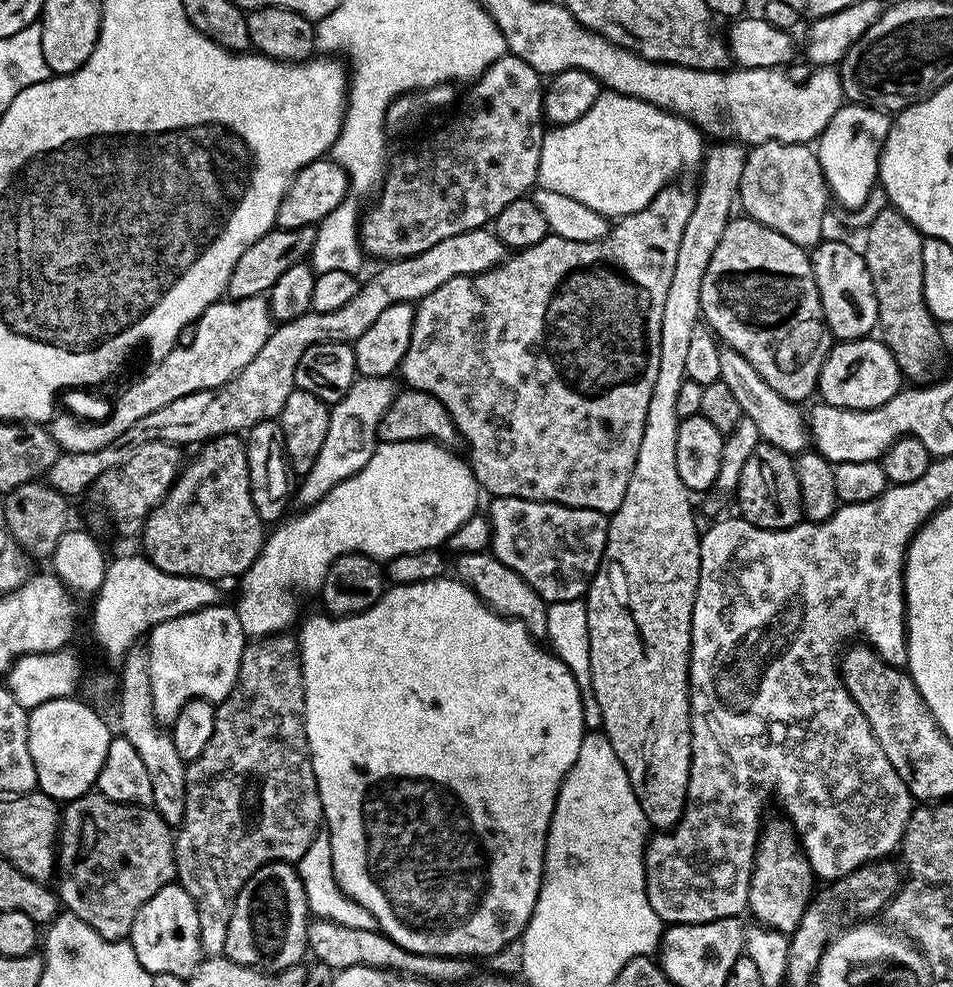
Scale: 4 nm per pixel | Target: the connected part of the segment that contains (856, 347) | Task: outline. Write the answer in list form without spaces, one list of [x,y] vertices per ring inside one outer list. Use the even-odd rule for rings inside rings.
[[[880,338],[842,340],[833,343],[826,362],[822,362],[818,396],[832,407],[866,411],[890,402],[902,387],[900,367],[888,345]]]

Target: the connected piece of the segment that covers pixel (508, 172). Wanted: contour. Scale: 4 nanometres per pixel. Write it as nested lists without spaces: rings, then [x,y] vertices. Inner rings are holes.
[[[507,52],[502,58],[496,59],[480,77],[477,77],[472,87],[474,87],[472,90],[472,110],[438,129],[426,142],[416,147],[413,152],[404,152],[401,156],[394,157],[393,155],[391,157],[383,181],[378,188],[378,195],[371,201],[371,204],[373,203],[372,209],[369,212],[367,209],[359,219],[360,247],[369,257],[370,255],[377,256],[380,262],[401,260],[407,256],[418,254],[422,250],[430,250],[430,246],[434,246],[434,242],[442,242],[442,238],[454,238],[454,234],[462,234],[475,228],[491,225],[496,216],[502,214],[505,206],[510,206],[510,202],[527,197],[537,187],[540,174],[540,159],[542,158],[541,146],[546,131],[543,119],[544,84],[542,76],[532,66],[524,62],[522,58]]]

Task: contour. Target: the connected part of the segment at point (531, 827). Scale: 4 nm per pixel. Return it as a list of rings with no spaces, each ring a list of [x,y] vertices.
[[[441,578],[422,582],[421,584],[397,584],[389,587],[374,606],[357,616],[341,616],[339,618],[327,614],[312,616],[304,624],[304,629],[298,632],[300,645],[300,665],[304,675],[304,729],[308,739],[308,755],[312,769],[316,775],[316,785],[320,791],[320,801],[324,807],[323,819],[326,821],[326,831],[332,839],[333,874],[341,891],[358,905],[365,907],[377,919],[379,931],[389,936],[398,946],[406,950],[414,950],[427,956],[447,956],[449,958],[473,958],[472,956],[492,956],[503,950],[507,944],[515,945],[524,934],[524,927],[530,922],[532,911],[540,897],[540,886],[544,878],[544,847],[548,841],[548,827],[554,814],[556,795],[560,793],[560,783],[564,776],[574,766],[578,758],[578,750],[584,741],[586,725],[580,687],[570,674],[570,670],[547,647],[539,648],[537,641],[526,630],[521,620],[509,620],[493,612],[488,605],[476,597],[476,593],[467,584],[460,583],[455,578]]]

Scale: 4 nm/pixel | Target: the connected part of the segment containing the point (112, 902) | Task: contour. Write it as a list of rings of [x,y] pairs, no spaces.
[[[95,790],[87,792],[85,796],[67,801],[63,805],[58,829],[58,880],[59,876],[60,888],[58,887],[58,900],[63,907],[64,904],[68,907],[65,909],[71,915],[82,918],[82,922],[86,922],[98,934],[102,934],[102,938],[106,938],[107,940],[128,940],[132,935],[132,923],[138,914],[138,910],[142,910],[142,906],[146,906],[146,902],[150,902],[150,898],[154,898],[154,894],[158,894],[158,890],[162,890],[162,886],[171,884],[177,879],[176,846],[173,829],[151,807],[120,804],[117,800],[107,800],[101,792]]]

